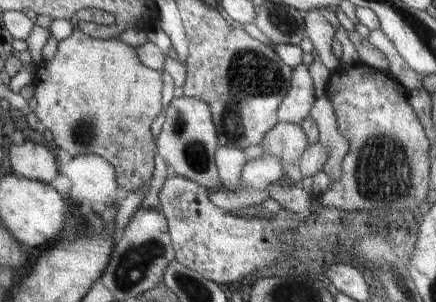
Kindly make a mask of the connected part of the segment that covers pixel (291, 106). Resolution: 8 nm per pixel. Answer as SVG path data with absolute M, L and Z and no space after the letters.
M297 65L291 71L291 82L287 96L277 108L277 120L280 123L300 124L301 120L308 117L316 97L308 67Z

